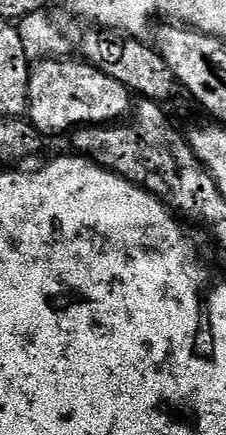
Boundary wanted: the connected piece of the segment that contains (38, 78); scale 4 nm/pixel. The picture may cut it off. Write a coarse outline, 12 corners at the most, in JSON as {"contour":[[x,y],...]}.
{"contour":[[81,59],[31,67],[26,112],[69,133],[131,115],[129,88]]}

